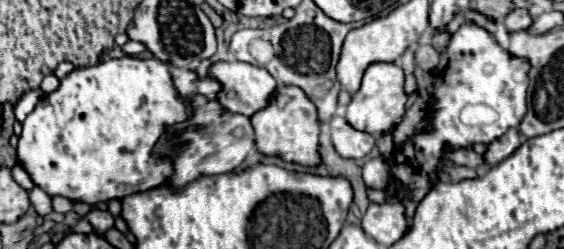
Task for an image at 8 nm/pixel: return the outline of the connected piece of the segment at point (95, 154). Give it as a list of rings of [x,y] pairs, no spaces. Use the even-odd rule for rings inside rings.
[[[124,55],[120,59],[102,59],[92,67],[74,67],[64,79],[60,79],[60,87],[44,95],[22,123],[22,137],[16,149],[18,161],[42,191],[50,197],[66,197],[72,203],[82,201],[96,205],[156,189],[172,177],[174,165],[172,155],[156,157],[152,147],[168,127],[192,117],[192,109],[186,99],[194,89],[206,89],[208,83],[210,77],[200,79],[190,69],[162,63],[154,57],[138,59]]]

